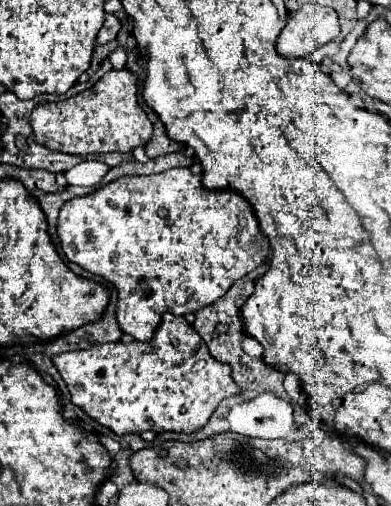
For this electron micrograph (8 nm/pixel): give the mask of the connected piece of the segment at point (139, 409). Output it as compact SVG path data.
M167 312L149 342L95 344L87 350L53 356L65 380L71 402L117 436L129 432L195 432L217 404L239 392L231 378L231 366L217 362L195 328L183 318Z

